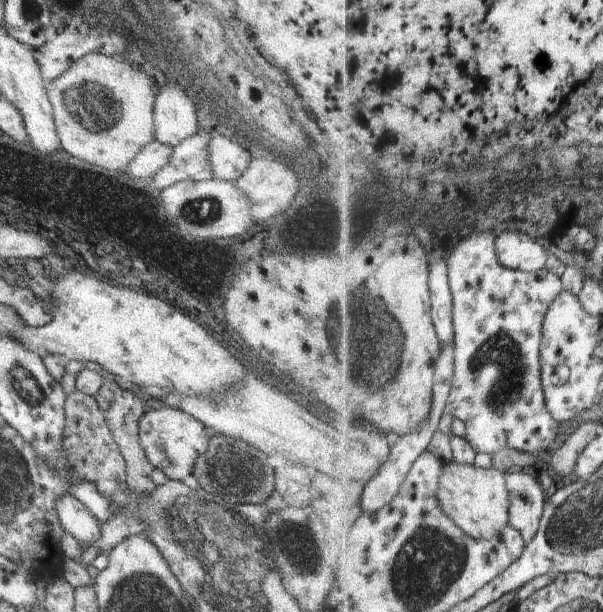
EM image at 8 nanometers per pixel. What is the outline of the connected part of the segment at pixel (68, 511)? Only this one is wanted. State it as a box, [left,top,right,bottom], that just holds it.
[55,495,101,544]

